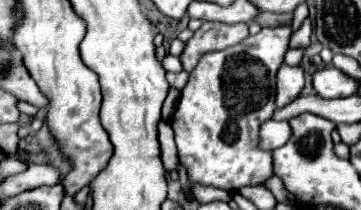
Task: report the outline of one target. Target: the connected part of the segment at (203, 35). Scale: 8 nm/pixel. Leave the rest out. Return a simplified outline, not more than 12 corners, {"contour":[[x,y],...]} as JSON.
{"contour":[[204,22],[180,60],[192,72],[202,54],[240,44],[246,24]]}

